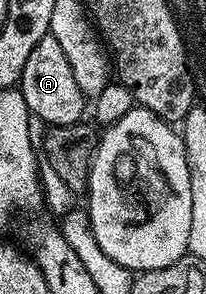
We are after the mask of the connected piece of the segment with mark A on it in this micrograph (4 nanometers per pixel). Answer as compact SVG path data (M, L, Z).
M50 35L34 43L34 51L30 51L30 59L26 59L26 67L22 67L18 88L26 99L29 114L42 119L45 126L75 125L83 118L80 116L84 113L86 96L74 79L70 62L66 59L61 44Z

